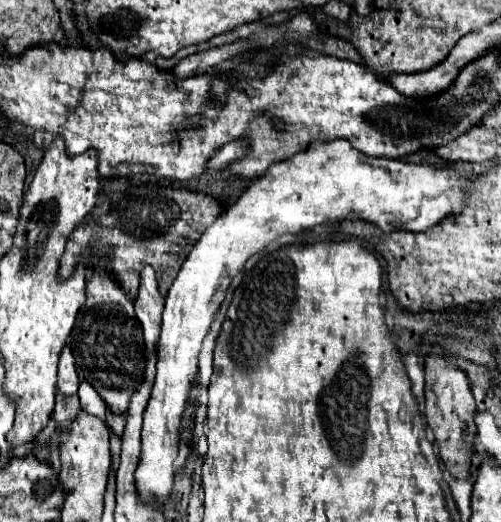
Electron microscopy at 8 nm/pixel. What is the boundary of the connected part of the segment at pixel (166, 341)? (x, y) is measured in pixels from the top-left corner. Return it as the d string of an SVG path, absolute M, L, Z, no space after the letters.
M331 140L331 142L309 142L307 150L301 154L277 162L269 166L269 170L253 180L253 184L241 194L241 198L201 234L195 242L193 250L189 252L187 260L183 262L169 294L165 298L163 310L163 326L157 346L157 376L151 390L149 404L143 414L143 448L139 468L135 472L139 492L145 500L155 498L157 504L165 504L167 496L173 488L173 460L179 452L179 428L181 428L181 414L187 404L187 394L191 390L191 382L197 376L199 366L199 352L203 338L213 322L213 314L219 310L231 280L243 270L245 262L261 252L269 242L281 238L283 234L299 234L311 230L317 224L325 222L339 222L339 220L365 220L381 228L383 232L393 230L409 230L409 232L425 232L437 222L441 222L451 212L459 212L465 206L465 186L469 184L469 176L457 174L451 168L435 168L431 164L413 164L401 160L385 160L385 158L371 158L355 148L349 146L347 140Z

